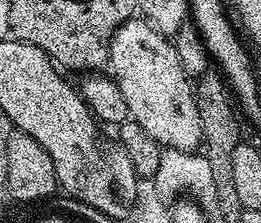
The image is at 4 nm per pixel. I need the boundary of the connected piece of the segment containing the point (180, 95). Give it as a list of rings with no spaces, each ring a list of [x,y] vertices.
[[[142,17],[129,18],[113,33],[107,62],[109,75],[120,87],[130,118],[141,125],[153,141],[172,151],[195,151],[202,144],[203,126],[193,83],[168,36]]]

